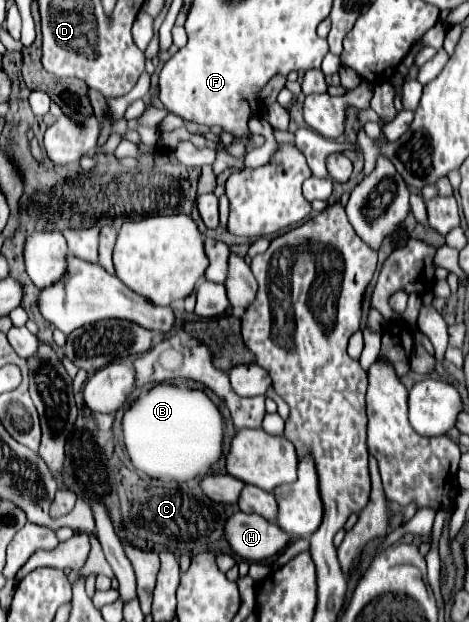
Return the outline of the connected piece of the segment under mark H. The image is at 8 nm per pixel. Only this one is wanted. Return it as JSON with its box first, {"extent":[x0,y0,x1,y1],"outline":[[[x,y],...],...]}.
{"extent":[225,513,289,561],"outline":[[[233,513],[225,521],[225,539],[231,551],[245,561],[265,561],[283,551],[289,535],[255,513]]]}

